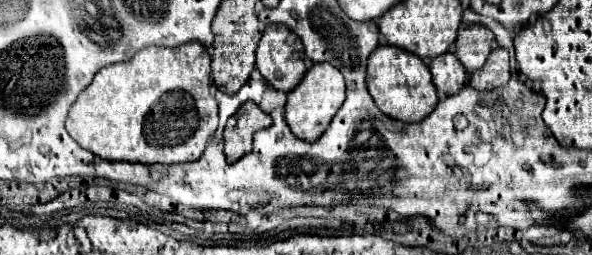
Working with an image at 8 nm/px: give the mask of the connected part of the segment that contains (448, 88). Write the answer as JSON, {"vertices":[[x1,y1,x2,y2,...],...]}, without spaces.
{"vertices":[[444,52,430,62,432,82,440,94,456,94,466,84,466,70,452,52]]}

